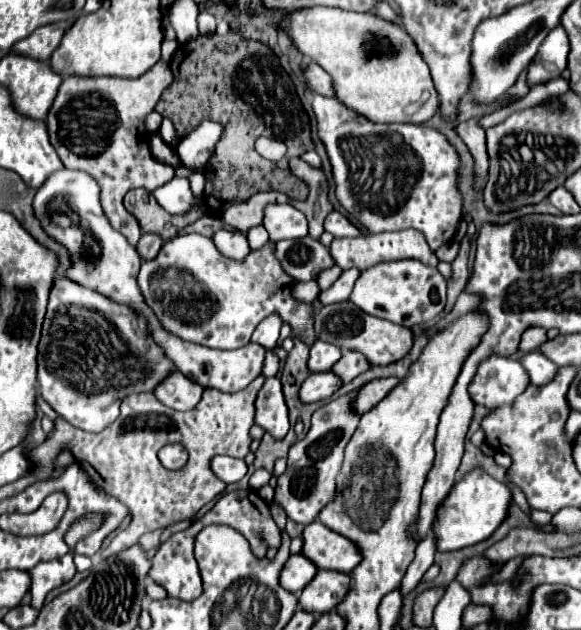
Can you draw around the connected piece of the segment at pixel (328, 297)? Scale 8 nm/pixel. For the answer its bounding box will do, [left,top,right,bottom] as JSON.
[319,269,361,305]

